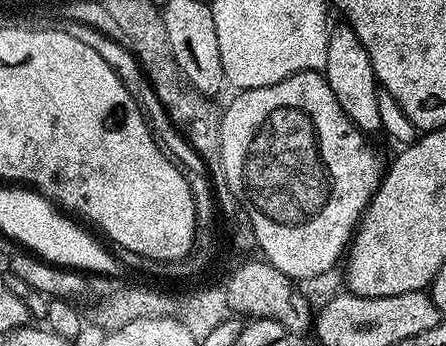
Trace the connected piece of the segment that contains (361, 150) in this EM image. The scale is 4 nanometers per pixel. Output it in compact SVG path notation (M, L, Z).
M300 72L295 74L291 78L287 78L283 82L275 82L275 86L263 86L262 88L246 88L244 90L238 91L236 93L237 97L230 102L229 105L224 105L223 111L221 113L221 161L223 162L223 180L224 183L229 183L229 188L234 192L235 195L241 199L241 204L245 209L243 209L244 215L249 216L251 226L254 227L254 236L257 239L257 248L259 249L260 255L264 259L268 260L269 263L274 264L279 271L283 274L287 274L289 279L294 282L302 282L301 280L313 280L316 276L321 276L324 272L329 272L332 270L333 266L346 255L347 249L349 248L351 241L361 223L361 217L365 211L366 206L369 204L369 200L377 193L378 186L381 185L381 178L383 175L383 164L381 168L381 160L379 157L373 153L373 148L368 144L366 133L362 132L360 129L353 124L351 118L344 113L342 106L339 106L339 102L336 101L335 94L331 92L331 86L325 80L324 75L321 72Z

